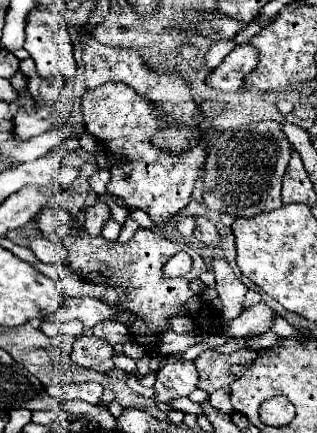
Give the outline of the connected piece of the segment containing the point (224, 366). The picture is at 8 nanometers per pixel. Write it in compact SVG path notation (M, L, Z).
M205 350L195 358L195 368L199 374L199 384L197 388L205 392L215 392L215 390L225 390L229 392L231 382L235 376L229 372L229 366L233 364L251 364L249 360L213 360L213 352Z

